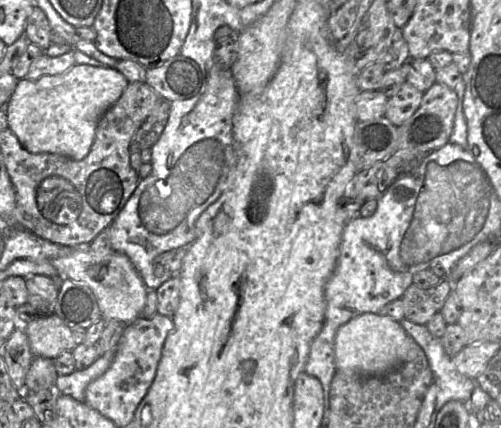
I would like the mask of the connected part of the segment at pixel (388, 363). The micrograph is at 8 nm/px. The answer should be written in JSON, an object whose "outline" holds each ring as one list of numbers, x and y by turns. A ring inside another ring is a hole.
{"outline":[[364,313,339,327,334,340,336,371,384,376,405,362,410,336,399,322,382,314]]}

